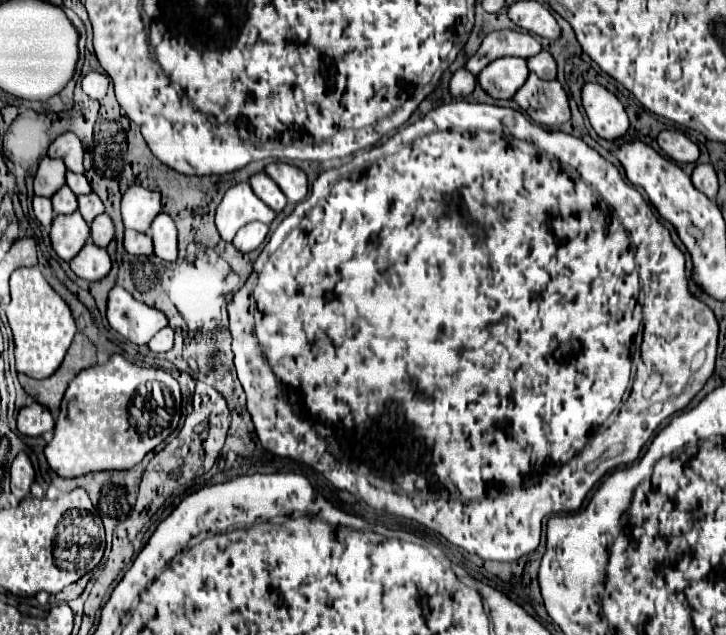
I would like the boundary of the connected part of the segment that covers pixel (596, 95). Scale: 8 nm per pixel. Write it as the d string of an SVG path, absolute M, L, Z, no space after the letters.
M585 84L581 98L597 136L611 142L625 136L629 130L629 118L615 94L599 84Z

